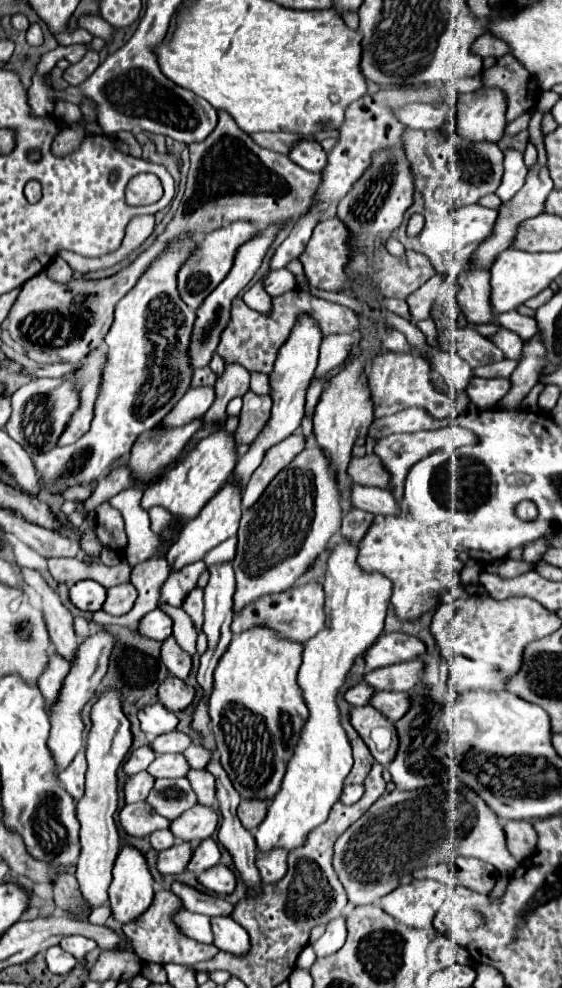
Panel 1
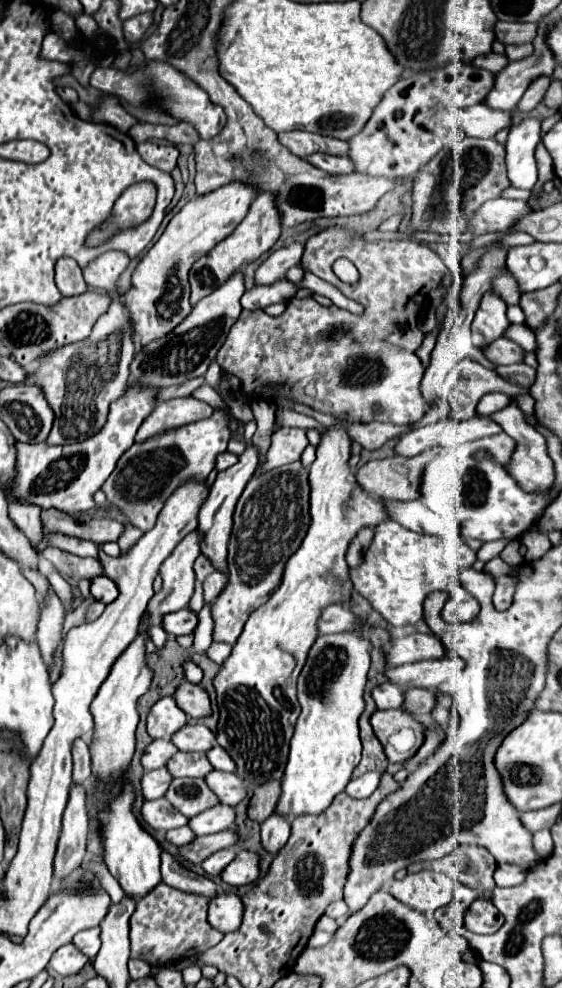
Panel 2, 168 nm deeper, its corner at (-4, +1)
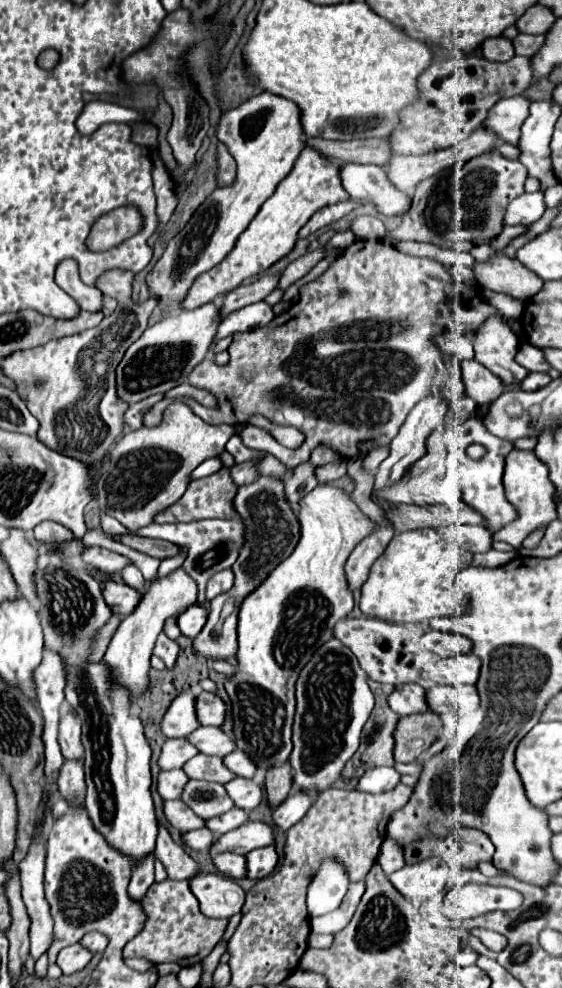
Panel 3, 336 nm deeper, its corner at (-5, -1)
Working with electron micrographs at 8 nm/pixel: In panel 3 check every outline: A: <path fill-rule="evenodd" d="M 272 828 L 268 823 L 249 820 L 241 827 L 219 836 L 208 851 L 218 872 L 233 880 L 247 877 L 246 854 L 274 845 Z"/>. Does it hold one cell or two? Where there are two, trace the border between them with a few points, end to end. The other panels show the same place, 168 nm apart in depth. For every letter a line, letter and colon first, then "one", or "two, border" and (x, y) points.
A: two, border (213, 856), (222, 851), (235, 852), (244, 856)

